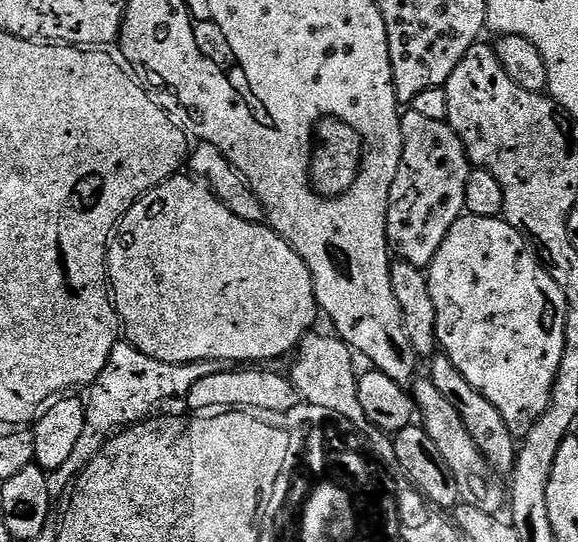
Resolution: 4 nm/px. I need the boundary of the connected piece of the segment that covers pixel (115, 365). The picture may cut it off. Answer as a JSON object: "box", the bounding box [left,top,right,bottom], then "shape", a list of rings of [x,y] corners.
{"box":[47,340,237,499],"shape":[[[126,340],[115,343],[113,352],[109,352],[109,360],[105,368],[101,368],[101,376],[92,382],[85,398],[85,428],[81,428],[81,437],[77,445],[61,468],[50,471],[47,476],[49,492],[52,499],[68,493],[74,479],[87,467],[89,460],[101,452],[101,448],[113,435],[128,427],[134,426],[152,417],[155,405],[159,401],[171,402],[174,398],[186,399],[187,394],[205,376],[217,376],[237,369],[236,363],[229,360],[220,362],[190,362],[189,364],[165,364],[161,360],[153,360],[145,356],[135,346]]]}

